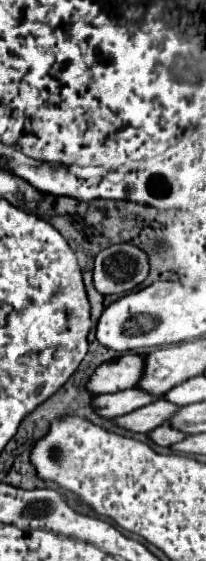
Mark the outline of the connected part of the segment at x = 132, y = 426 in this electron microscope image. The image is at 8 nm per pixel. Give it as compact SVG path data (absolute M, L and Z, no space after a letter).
M160 399L158 403L150 403L146 407L140 407L124 417L118 417L116 423L124 429L136 431L136 433L150 433L156 427L164 425L180 407L176 403L168 403L166 399Z

